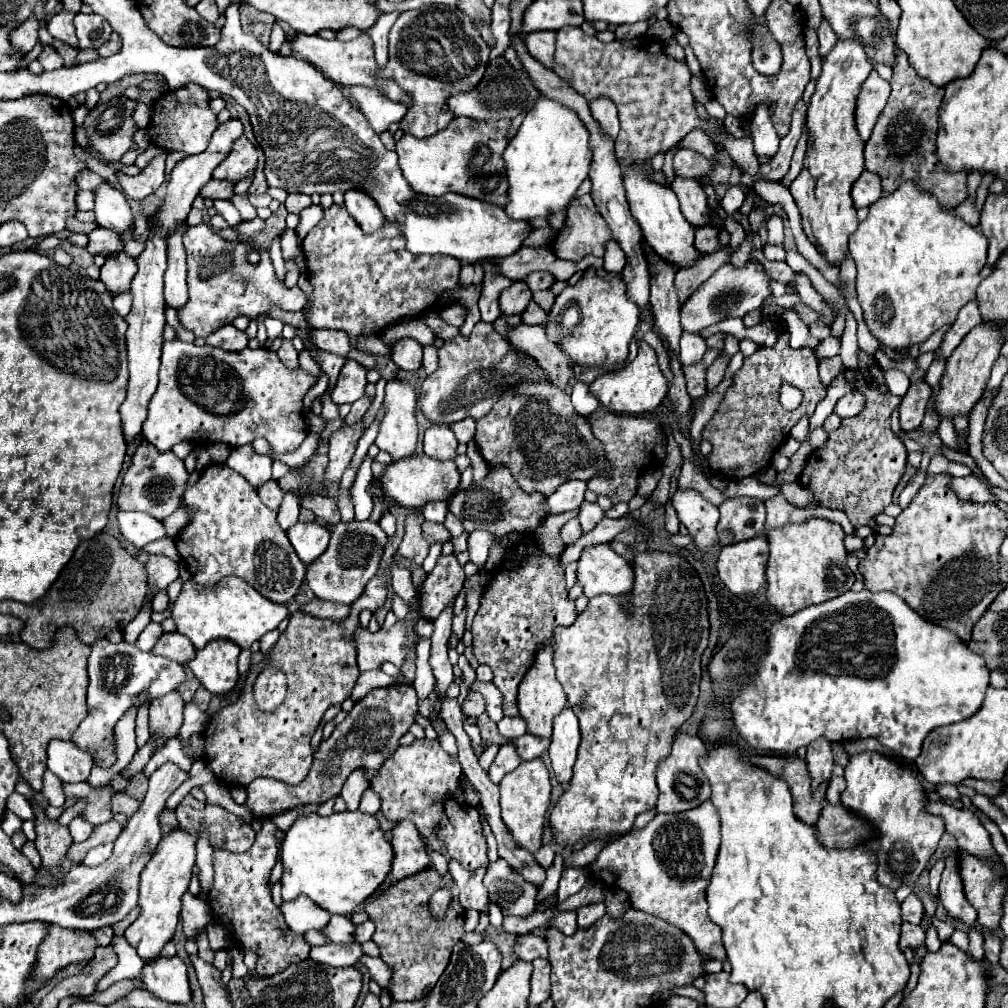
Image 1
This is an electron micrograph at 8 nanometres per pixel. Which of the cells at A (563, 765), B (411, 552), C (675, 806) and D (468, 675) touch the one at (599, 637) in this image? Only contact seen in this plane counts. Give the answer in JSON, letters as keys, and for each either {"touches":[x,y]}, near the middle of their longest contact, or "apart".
{"A":{"touches":[579,742]},"B":"apart","C":{"touches":[658,765]},"D":"apart"}

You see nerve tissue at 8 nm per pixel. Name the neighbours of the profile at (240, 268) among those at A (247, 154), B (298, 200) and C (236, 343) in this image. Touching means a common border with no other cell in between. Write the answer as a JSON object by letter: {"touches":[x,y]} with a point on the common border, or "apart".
{"A":"apart","B":"apart","C":{"touches":[217,329]}}

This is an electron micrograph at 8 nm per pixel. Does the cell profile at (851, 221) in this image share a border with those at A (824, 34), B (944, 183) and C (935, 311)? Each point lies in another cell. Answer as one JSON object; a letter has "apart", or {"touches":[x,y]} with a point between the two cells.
{"A":{"touches":[830,49]},"B":{"touches":[864,155]},"C":{"touches":[849,236]}}

